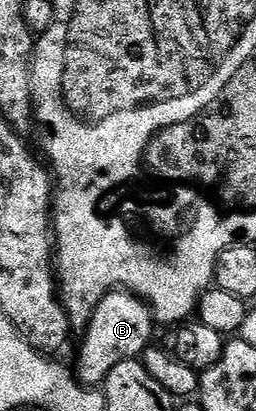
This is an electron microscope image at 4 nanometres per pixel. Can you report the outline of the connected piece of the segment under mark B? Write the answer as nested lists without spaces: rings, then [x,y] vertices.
[[[124,289],[109,292],[103,297],[103,301],[99,301],[84,328],[85,336],[81,339],[81,352],[77,355],[77,367],[75,366],[78,383],[82,387],[96,388],[104,384],[115,365],[144,356],[151,347],[149,338],[153,335],[153,327],[155,328],[153,312],[145,300]]]

